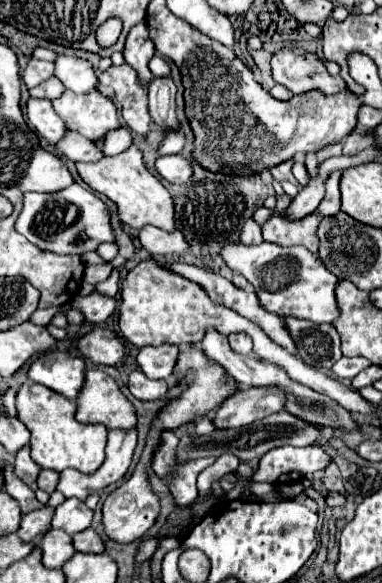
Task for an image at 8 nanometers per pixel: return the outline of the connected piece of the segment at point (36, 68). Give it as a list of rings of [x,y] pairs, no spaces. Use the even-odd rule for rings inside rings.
[[[32,59],[24,71],[24,83],[28,89],[40,85],[42,81],[54,77],[54,63],[46,63],[46,61],[38,61]]]

